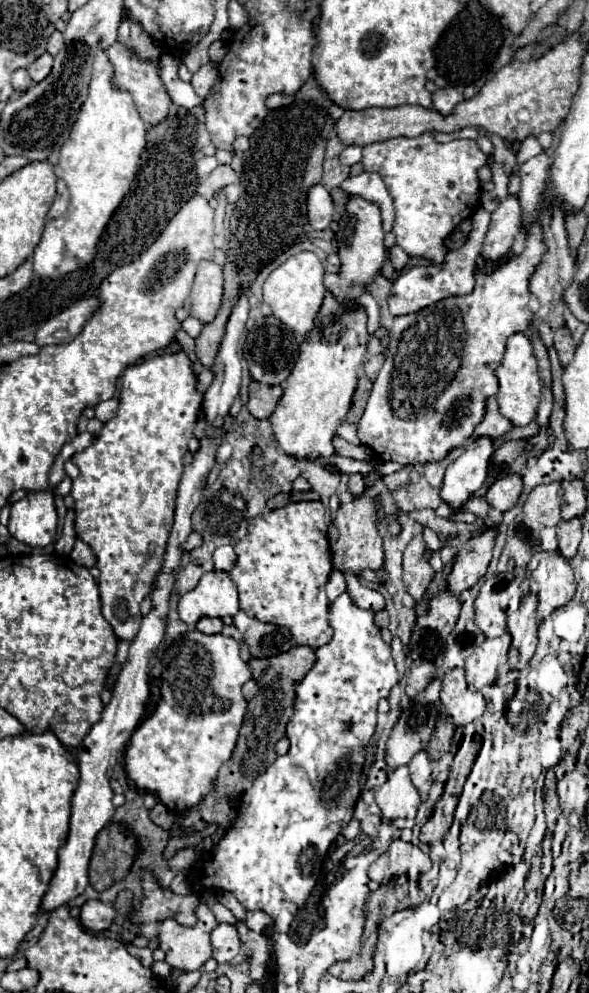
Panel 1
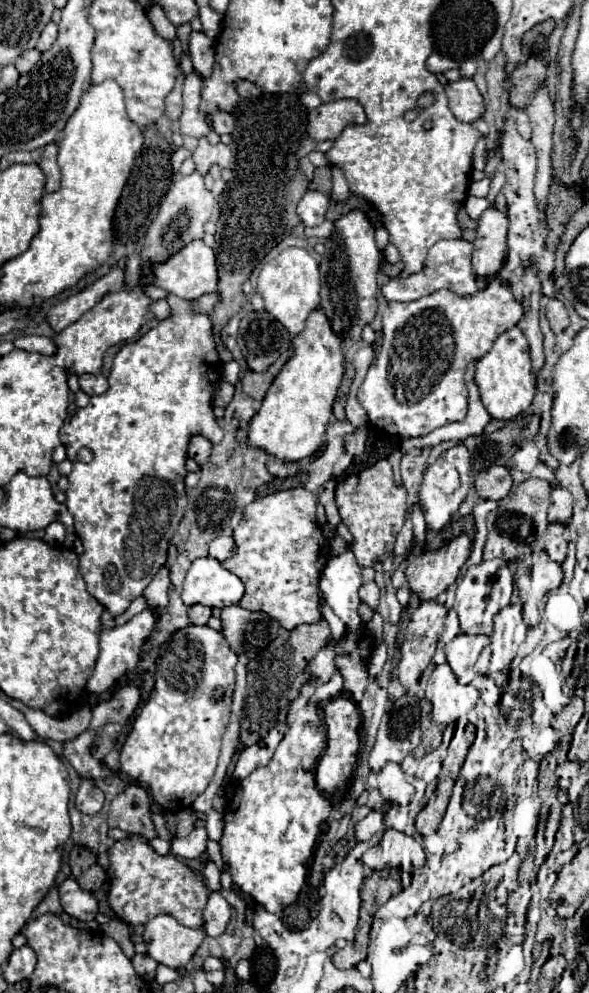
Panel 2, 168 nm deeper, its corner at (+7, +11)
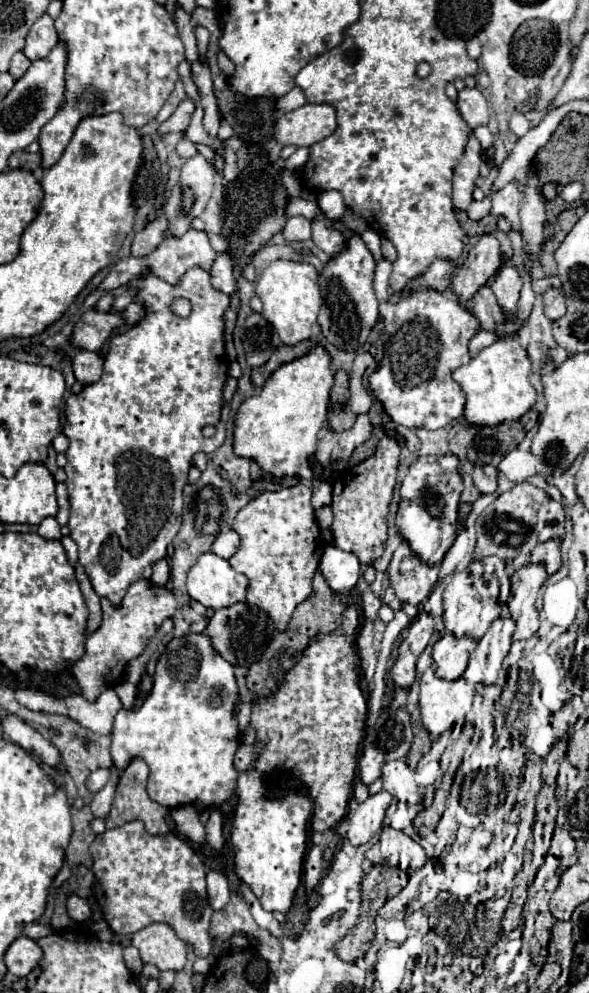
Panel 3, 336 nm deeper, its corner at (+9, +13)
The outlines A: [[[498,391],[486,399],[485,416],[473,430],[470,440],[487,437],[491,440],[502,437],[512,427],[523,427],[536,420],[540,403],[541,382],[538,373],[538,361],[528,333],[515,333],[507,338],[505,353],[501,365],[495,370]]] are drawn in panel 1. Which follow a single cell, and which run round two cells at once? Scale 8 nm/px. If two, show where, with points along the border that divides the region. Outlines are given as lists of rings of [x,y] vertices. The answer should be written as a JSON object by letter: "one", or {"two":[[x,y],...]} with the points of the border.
{"A":{"two":[[494,396],[497,409],[514,425]]}}

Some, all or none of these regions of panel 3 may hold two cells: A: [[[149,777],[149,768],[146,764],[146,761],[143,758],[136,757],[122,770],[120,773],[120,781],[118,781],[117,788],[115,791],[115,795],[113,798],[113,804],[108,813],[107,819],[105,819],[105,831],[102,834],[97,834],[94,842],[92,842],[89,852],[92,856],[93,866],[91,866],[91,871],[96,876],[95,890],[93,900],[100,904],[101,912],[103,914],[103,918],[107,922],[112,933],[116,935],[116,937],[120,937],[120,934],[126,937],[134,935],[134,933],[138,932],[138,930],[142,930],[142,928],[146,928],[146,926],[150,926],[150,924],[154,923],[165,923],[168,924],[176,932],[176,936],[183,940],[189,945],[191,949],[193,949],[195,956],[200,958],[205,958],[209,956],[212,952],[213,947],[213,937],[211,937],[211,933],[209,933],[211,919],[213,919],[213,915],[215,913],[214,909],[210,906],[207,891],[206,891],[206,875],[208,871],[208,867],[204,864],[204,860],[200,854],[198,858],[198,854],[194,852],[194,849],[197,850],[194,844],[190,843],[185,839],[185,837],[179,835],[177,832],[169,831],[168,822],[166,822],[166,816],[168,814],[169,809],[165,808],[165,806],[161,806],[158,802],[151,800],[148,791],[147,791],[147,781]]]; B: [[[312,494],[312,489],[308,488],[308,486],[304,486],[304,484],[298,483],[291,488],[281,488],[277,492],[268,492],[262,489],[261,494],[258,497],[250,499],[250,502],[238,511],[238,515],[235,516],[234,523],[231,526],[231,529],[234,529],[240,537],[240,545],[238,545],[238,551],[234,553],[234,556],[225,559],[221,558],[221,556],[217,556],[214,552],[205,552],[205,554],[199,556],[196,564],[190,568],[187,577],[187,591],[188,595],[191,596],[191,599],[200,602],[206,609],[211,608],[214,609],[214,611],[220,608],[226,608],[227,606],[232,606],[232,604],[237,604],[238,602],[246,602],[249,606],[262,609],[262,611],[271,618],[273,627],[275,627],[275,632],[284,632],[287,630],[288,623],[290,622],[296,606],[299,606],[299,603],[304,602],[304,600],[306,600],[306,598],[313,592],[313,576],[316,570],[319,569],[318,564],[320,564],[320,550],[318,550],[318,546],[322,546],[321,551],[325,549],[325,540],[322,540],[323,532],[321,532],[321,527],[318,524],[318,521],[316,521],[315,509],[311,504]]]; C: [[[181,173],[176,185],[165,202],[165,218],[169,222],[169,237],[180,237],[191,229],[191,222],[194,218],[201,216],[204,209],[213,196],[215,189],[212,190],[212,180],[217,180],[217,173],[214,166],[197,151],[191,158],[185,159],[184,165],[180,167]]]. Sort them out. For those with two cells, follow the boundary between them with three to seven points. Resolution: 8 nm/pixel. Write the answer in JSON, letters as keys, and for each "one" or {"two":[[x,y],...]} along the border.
{"A":{"two":[[105,829],[122,825],[132,819],[138,819],[149,833],[162,834],[169,831]]},"B":{"two":[[229,559],[229,564],[247,578],[246,601]]},"C":"one"}

